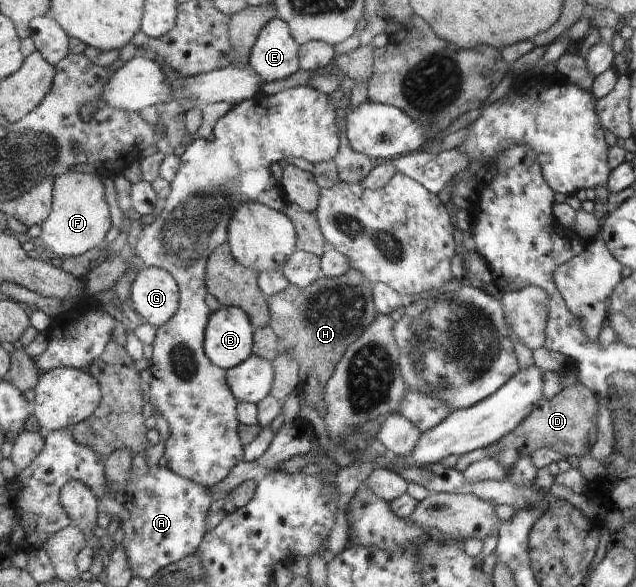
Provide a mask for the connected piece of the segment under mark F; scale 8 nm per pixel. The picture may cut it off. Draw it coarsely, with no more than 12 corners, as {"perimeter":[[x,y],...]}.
{"perimeter":[[98,173],[56,179],[40,238],[58,257],[103,245],[113,229]]}

